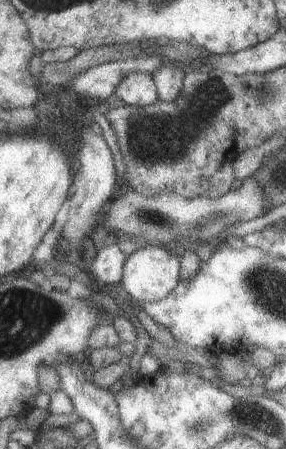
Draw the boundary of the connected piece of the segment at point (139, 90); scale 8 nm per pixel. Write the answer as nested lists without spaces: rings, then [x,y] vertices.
[[[141,71],[125,76],[116,93],[127,104],[140,107],[155,105],[161,100],[160,88],[154,75]]]

